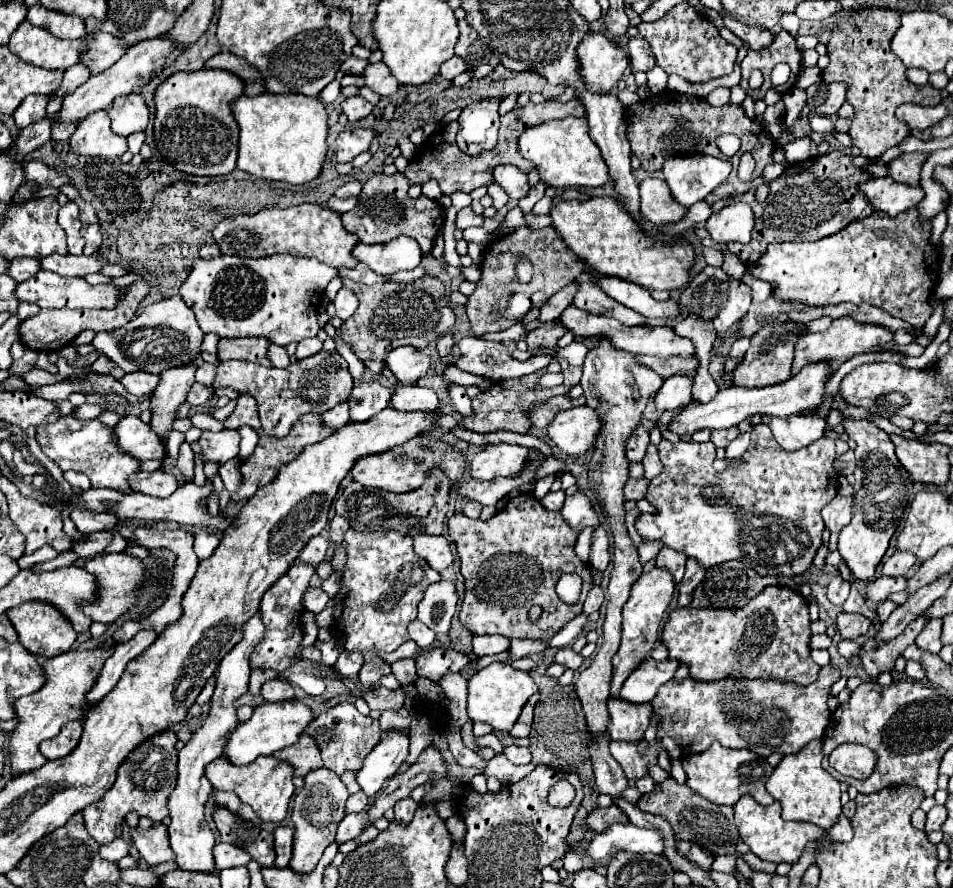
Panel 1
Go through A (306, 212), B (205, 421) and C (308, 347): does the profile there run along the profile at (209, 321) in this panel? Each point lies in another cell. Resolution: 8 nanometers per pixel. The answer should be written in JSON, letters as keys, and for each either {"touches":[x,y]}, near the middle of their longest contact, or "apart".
{"A":{"touches":[283,253]},"B":"apart","C":{"touches":[307,338]}}

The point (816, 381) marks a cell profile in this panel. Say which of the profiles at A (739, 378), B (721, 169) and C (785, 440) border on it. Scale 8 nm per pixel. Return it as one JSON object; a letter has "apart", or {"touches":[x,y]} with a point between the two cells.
{"A":{"touches":[763,386]},"B":"apart","C":{"touches":[780,416]}}

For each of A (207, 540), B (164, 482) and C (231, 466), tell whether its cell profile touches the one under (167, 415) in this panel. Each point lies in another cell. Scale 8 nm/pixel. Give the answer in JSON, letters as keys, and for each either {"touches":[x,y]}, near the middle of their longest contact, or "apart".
{"A":"apart","B":"apart","C":"apart"}

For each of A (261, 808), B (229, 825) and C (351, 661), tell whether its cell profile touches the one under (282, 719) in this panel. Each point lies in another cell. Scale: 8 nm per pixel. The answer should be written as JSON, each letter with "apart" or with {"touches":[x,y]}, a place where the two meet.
{"A":{"touches":[244,764]},"B":"apart","C":"apart"}

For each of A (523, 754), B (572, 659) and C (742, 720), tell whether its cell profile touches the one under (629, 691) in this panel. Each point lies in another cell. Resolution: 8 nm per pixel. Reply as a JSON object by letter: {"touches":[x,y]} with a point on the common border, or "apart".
{"A":"apart","B":"apart","C":{"touches":[658,688]}}

